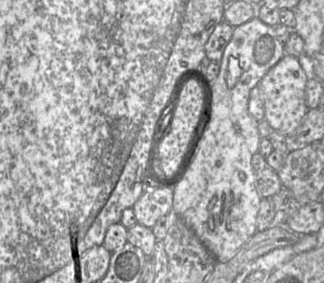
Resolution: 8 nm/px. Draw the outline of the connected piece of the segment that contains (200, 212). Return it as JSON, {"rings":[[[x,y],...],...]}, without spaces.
{"rings":[[[254,17],[234,27],[231,40],[225,47],[219,62],[219,73],[210,81],[212,106],[209,124],[199,142],[190,168],[179,184],[172,188],[172,211],[194,231],[217,262],[234,258],[246,242],[258,232],[257,214],[263,198],[256,189],[256,174],[252,167],[252,157],[258,153],[261,137],[257,128],[258,122],[248,112],[249,94],[284,55],[284,43],[277,37],[272,27],[258,18]]]}

